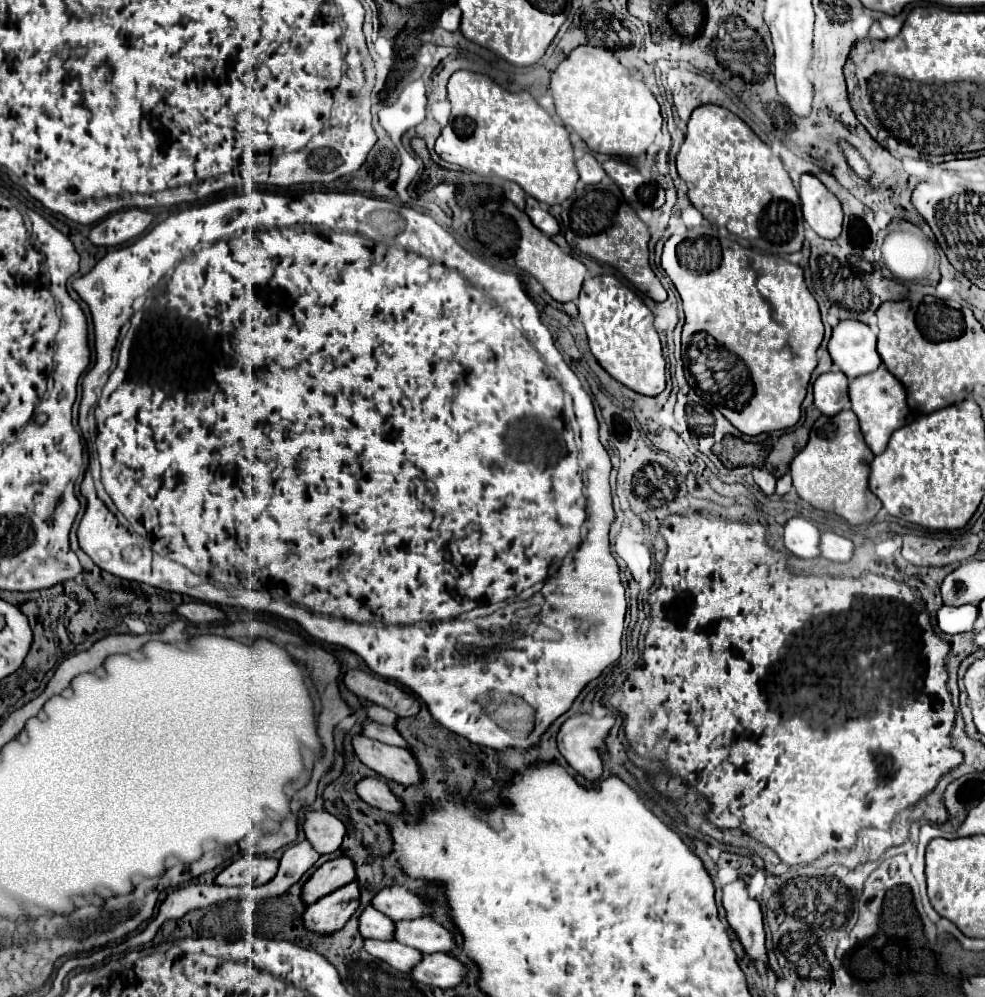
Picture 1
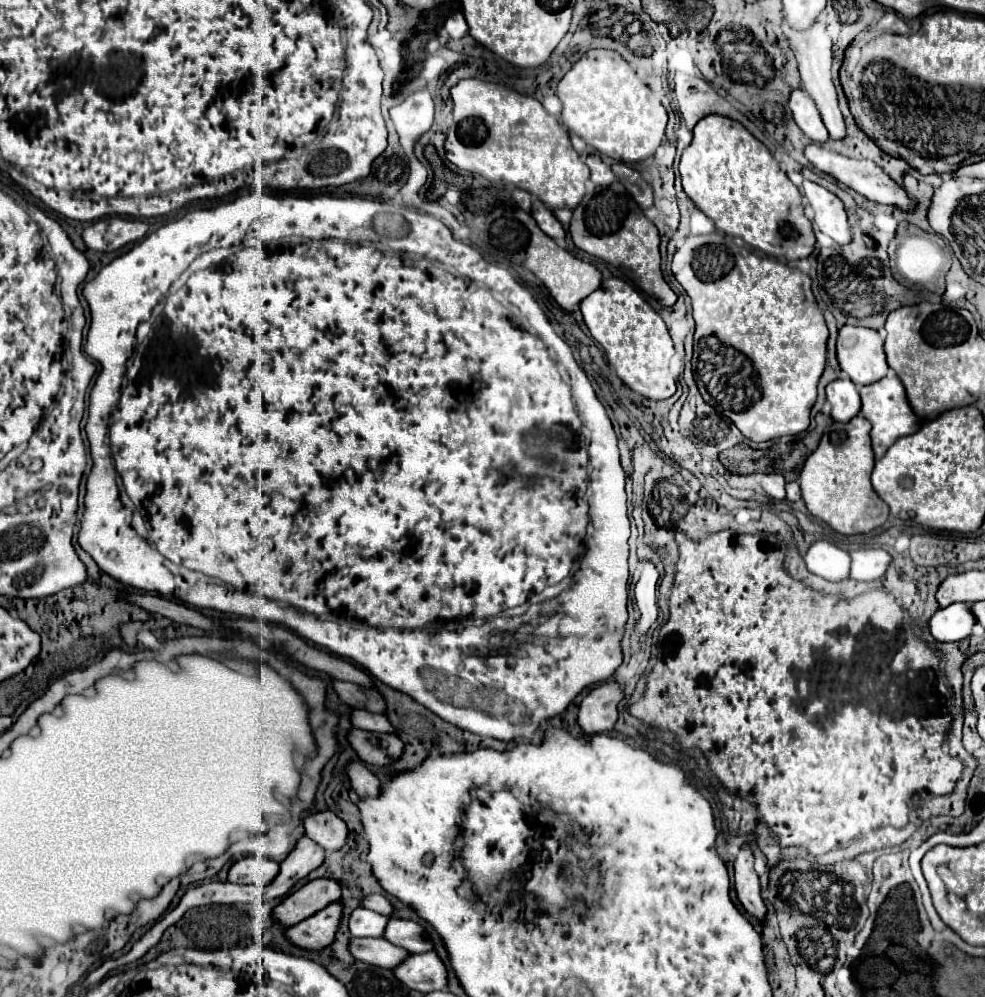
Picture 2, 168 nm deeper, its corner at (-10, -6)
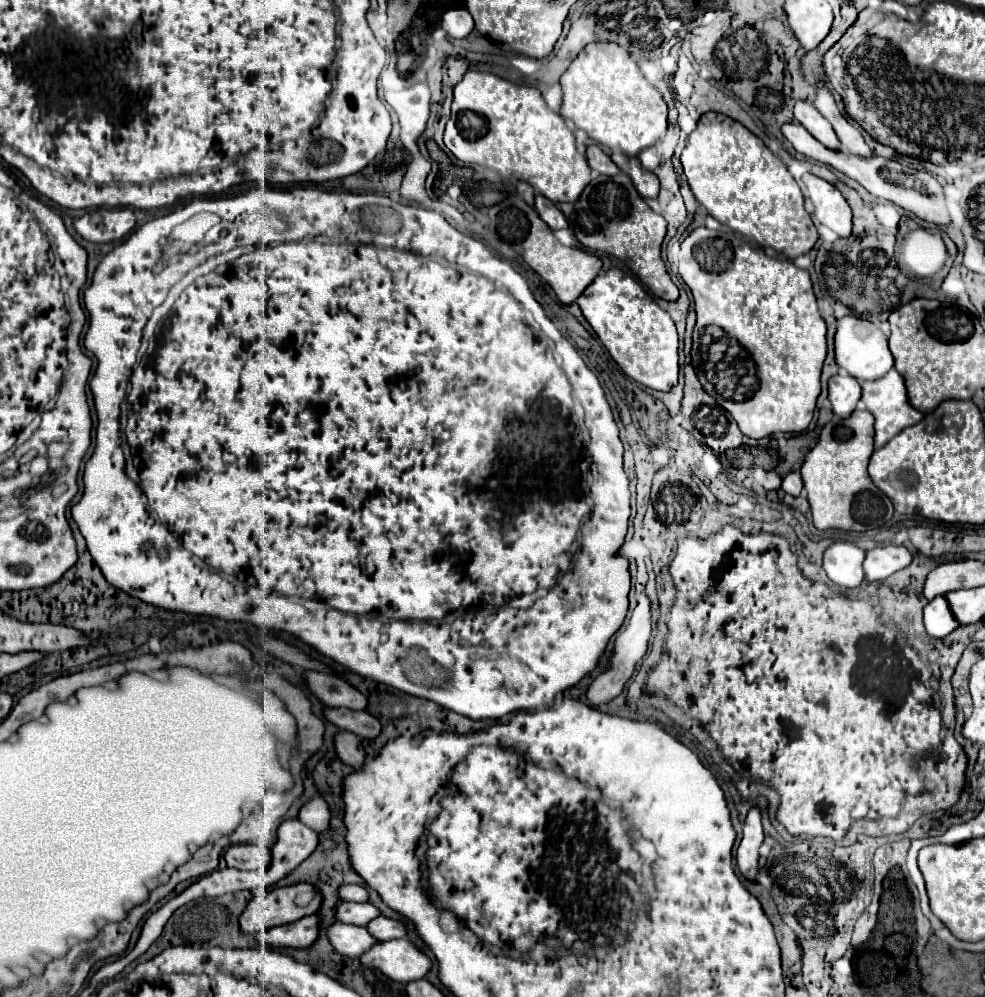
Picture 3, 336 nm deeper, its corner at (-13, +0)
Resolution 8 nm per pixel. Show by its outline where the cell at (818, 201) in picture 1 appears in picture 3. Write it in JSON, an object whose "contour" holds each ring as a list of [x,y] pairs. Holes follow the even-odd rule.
{"contour":[[[812,173],[802,175],[802,183],[806,185],[808,197],[814,203],[816,221],[830,227],[840,237],[848,237],[852,233],[852,211],[842,193]]]}

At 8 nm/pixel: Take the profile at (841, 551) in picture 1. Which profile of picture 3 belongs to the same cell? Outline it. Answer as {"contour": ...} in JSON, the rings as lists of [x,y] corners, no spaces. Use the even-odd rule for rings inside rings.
{"contour":[[[880,545],[866,553],[864,571],[868,581],[888,579],[892,573],[906,569],[914,559],[914,553],[904,545]]]}

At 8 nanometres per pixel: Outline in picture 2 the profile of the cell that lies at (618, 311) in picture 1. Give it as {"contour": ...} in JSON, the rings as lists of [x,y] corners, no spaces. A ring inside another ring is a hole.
{"contour":[[[611,277],[605,279],[601,283],[599,289],[595,289],[589,297],[585,297],[579,305],[581,313],[583,313],[583,321],[589,327],[589,333],[593,335],[593,339],[607,351],[607,359],[611,369],[617,373],[617,377],[635,393],[647,397],[647,399],[667,399],[675,393],[675,377],[669,369],[669,361],[675,353],[673,349],[673,341],[669,337],[667,325],[661,319],[661,315],[645,301],[645,297],[627,281],[619,279],[619,277]]]}

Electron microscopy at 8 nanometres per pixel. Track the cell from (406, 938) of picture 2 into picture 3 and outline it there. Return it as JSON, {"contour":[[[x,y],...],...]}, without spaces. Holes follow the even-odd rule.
{"contour":[[[374,917],[368,925],[366,925],[368,933],[374,937],[374,939],[380,939],[380,941],[390,941],[390,939],[400,939],[406,935],[406,927],[404,923],[400,921],[394,921],[394,919],[386,919],[386,917]]]}

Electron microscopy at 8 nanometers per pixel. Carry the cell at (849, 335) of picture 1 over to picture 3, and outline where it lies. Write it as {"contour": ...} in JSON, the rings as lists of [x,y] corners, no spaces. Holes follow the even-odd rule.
{"contour":[[[846,315],[838,323],[838,331],[834,337],[834,351],[836,351],[838,367],[846,369],[858,381],[880,379],[880,375],[886,375],[894,367],[894,357],[888,349],[888,339],[880,331],[880,327],[868,319],[860,319],[854,315]]]}

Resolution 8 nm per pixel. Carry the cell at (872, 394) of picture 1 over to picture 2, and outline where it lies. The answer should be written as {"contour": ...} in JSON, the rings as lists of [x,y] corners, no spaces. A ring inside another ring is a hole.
{"contour":[[[893,371],[883,377],[881,381],[877,383],[871,383],[871,385],[865,385],[861,387],[861,413],[865,415],[865,419],[871,421],[873,429],[871,429],[871,441],[873,441],[873,451],[875,451],[875,459],[881,459],[887,449],[899,439],[899,437],[905,437],[905,435],[911,435],[915,431],[919,431],[921,427],[921,421],[917,419],[917,415],[913,413],[909,401],[907,401],[907,395],[905,395],[905,389],[901,385],[901,381],[893,375]]]}

